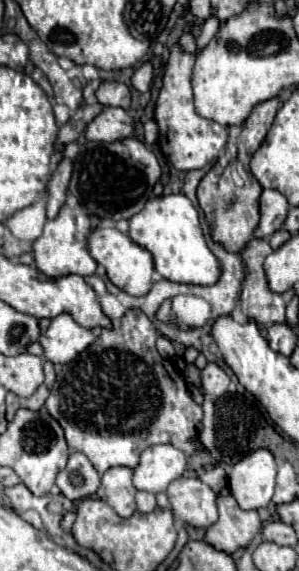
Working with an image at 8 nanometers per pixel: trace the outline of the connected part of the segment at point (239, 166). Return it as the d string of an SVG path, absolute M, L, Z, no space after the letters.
M279 97L267 99L263 103L257 103L249 115L249 119L239 127L239 131L231 131L231 139L227 143L227 151L219 161L211 167L211 171L201 179L197 187L197 199L199 207L205 213L205 219L211 227L213 239L221 243L227 251L241 251L247 241L251 239L251 233L255 231L255 225L259 223L259 195L261 185L249 171L249 159L263 143L275 113L279 109Z

